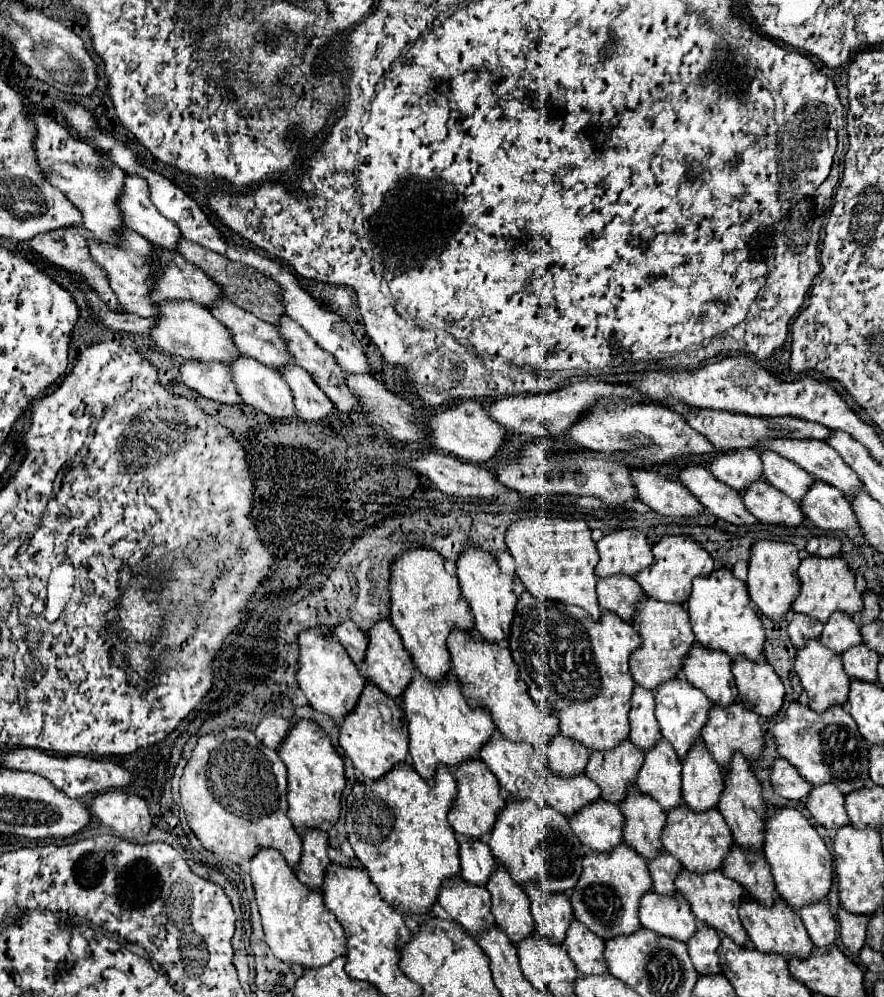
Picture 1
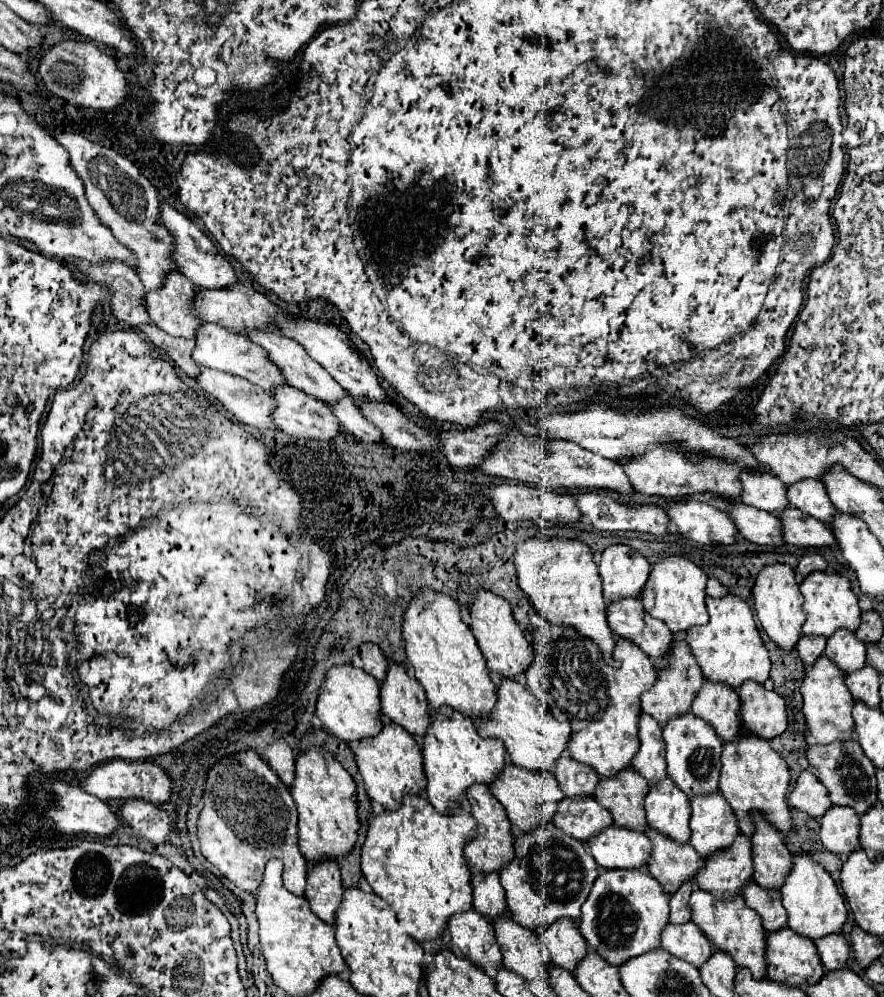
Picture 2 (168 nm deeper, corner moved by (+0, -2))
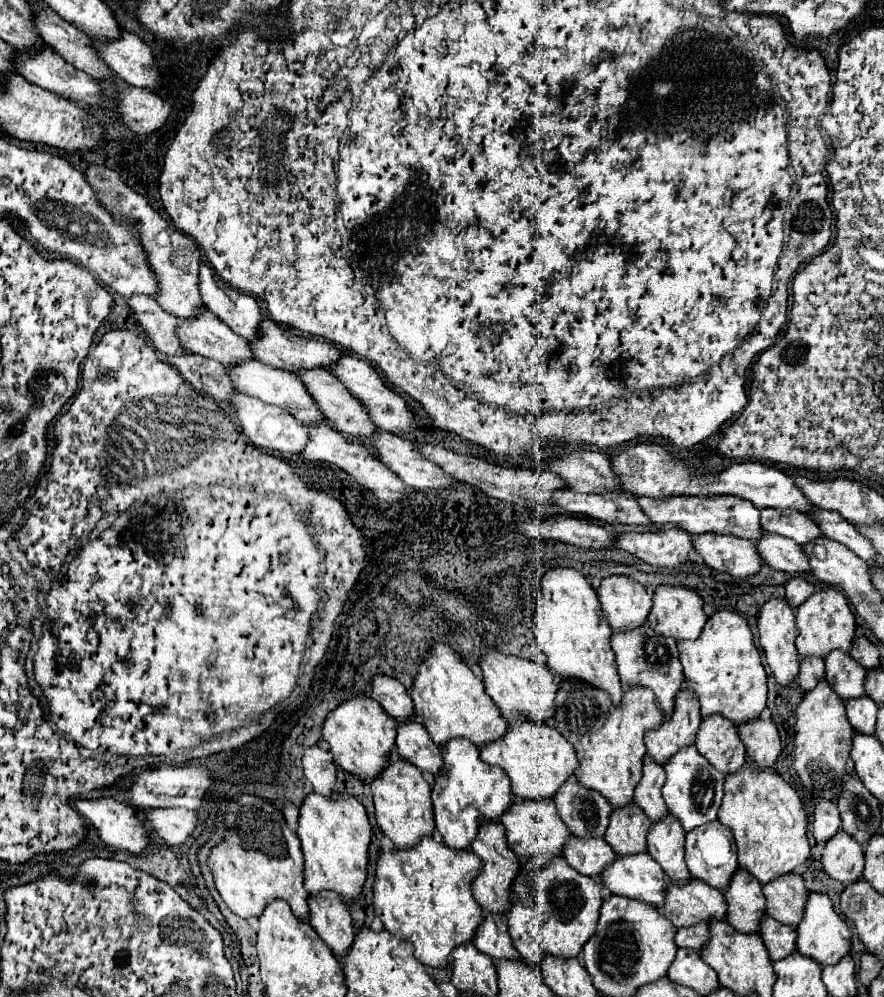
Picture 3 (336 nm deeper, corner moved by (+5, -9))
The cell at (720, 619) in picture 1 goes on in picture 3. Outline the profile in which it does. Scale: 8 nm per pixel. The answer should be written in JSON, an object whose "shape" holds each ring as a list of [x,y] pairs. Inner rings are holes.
{"shape":[[[718,610],[708,618],[702,634],[696,640],[678,642],[678,652],[686,688],[694,692],[704,718],[716,712],[736,726],[760,718],[762,710],[766,708],[768,694],[766,672],[760,662],[760,652],[754,646],[752,632],[742,616],[728,610]]]}

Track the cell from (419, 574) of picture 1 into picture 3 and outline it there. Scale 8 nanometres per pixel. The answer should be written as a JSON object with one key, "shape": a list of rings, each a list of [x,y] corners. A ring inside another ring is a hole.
{"shape":[[[440,642],[432,648],[430,660],[420,664],[420,672],[412,686],[414,712],[422,718],[424,728],[438,746],[446,746],[452,738],[468,738],[474,746],[490,744],[506,734],[506,720],[502,718],[496,704],[484,692],[482,680],[478,680],[472,670],[454,654],[452,646]]]}

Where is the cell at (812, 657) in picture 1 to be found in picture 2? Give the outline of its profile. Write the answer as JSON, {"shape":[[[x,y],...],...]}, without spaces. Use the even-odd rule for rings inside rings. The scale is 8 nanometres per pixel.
{"shape":[[[821,655],[813,667],[807,667],[805,679],[801,683],[801,695],[803,695],[803,713],[805,721],[809,723],[811,735],[815,737],[817,743],[833,743],[835,739],[849,739],[853,735],[853,695],[845,687],[845,673],[831,661]]]}

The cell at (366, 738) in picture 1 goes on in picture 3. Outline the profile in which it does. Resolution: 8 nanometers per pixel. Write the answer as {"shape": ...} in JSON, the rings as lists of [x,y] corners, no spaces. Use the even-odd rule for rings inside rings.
{"shape":[[[390,758],[388,768],[382,772],[380,778],[370,782],[376,806],[376,822],[380,830],[394,842],[396,848],[412,848],[424,836],[432,836],[436,830],[436,822],[432,818],[432,786],[422,776],[422,772],[404,762],[402,758]]]}

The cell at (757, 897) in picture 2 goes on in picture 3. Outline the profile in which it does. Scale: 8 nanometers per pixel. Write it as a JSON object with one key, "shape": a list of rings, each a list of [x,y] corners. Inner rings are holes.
{"shape":[[[766,916],[762,920],[760,936],[774,962],[780,958],[786,958],[788,954],[794,954],[794,950],[796,950],[796,930],[792,926],[772,920],[770,916]]]}

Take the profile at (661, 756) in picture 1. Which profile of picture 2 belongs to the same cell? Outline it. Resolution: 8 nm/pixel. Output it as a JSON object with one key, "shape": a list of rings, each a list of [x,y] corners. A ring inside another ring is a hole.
{"shape":[[[665,775],[665,779],[649,785],[649,793],[645,795],[645,811],[647,811],[647,823],[661,831],[663,835],[687,843],[691,829],[689,829],[689,817],[691,817],[691,805],[689,797],[675,787],[675,783]]]}

